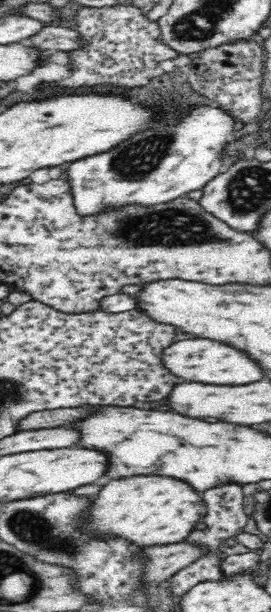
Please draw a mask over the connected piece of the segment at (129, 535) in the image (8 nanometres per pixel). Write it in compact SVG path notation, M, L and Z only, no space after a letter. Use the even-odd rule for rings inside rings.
M132 475L132 477L112 478L107 485L104 485L102 492L95 498L95 504L87 521L94 525L88 527L89 530L94 529L100 534L116 534L136 544L150 547L187 541L196 531L196 525L202 523L207 515L208 505L202 493L196 491L188 481L168 475Z

